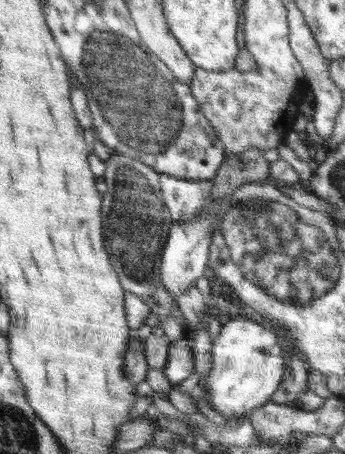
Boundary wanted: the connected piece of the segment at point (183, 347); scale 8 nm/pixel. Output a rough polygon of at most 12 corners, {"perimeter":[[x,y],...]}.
{"perimeter":[[184,339],[171,342],[162,369],[172,384],[195,372],[195,354]]}

